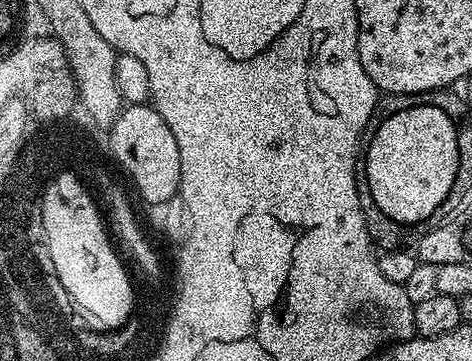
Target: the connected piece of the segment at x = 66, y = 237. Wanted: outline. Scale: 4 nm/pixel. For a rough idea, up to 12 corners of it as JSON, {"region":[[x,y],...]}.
{"region":[[79,174],[43,184],[51,260],[78,305],[121,327],[137,306]]}

